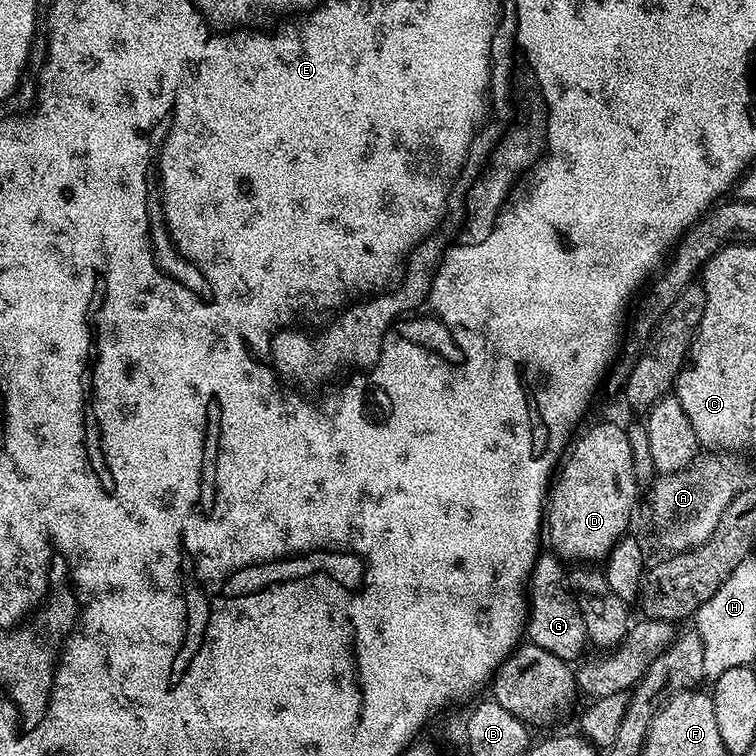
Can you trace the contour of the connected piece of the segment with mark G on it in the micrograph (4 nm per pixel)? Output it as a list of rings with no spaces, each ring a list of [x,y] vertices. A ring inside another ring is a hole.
[[[541,551],[532,567],[530,577],[530,603],[526,636],[531,643],[558,654],[558,658],[576,662],[585,655],[584,644],[589,643],[586,622],[582,622],[582,610],[576,601],[576,592],[570,587],[569,577],[564,576],[565,561],[551,551]]]

